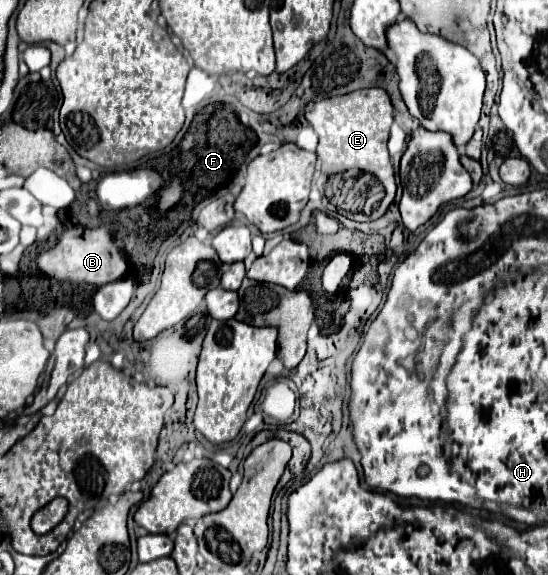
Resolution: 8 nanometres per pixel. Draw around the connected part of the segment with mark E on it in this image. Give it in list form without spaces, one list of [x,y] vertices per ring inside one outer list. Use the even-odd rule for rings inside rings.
[[[366,88],[344,96],[327,96],[308,102],[304,114],[320,138],[316,154],[322,174],[326,174],[326,178],[346,174],[346,186],[334,186],[334,190],[330,190],[330,186],[322,186],[320,192],[326,210],[356,222],[372,222],[380,218],[396,194],[394,170],[386,148],[394,108],[386,90]]]

